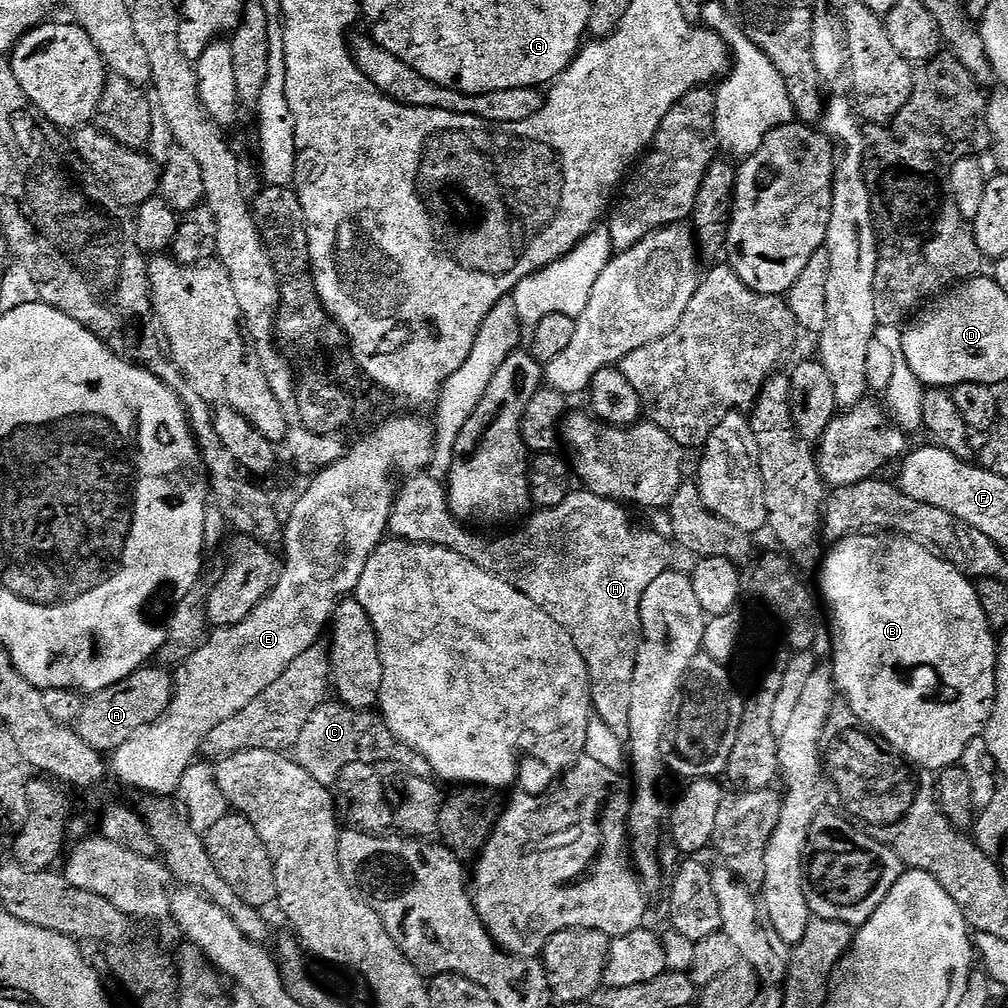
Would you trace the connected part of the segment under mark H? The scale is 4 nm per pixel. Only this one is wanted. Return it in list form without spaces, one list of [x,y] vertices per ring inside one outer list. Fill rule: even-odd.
[[[417,474],[407,477],[403,484],[404,489],[401,492],[399,489],[394,496],[388,532],[398,540],[433,544],[454,550],[454,554],[462,554],[466,562],[474,562],[474,566],[493,572],[495,576],[514,586],[514,590],[526,594],[526,598],[530,598],[534,606],[550,614],[550,618],[554,618],[554,622],[558,622],[558,626],[562,626],[570,634],[574,646],[578,646],[578,654],[582,654],[584,661],[589,664],[588,679],[592,682],[595,715],[606,722],[606,726],[610,726],[614,734],[621,738],[627,737],[634,666],[640,645],[642,594],[646,594],[646,586],[650,586],[650,582],[654,582],[658,574],[669,571],[671,564],[668,563],[672,560],[673,548],[669,537],[635,528],[628,517],[629,509],[615,500],[607,500],[587,490],[572,490],[558,506],[533,511],[519,525],[521,528],[517,532],[508,532],[497,540],[487,540],[476,533],[479,531],[469,530],[457,520],[448,504],[448,493],[441,481],[426,474]]]

